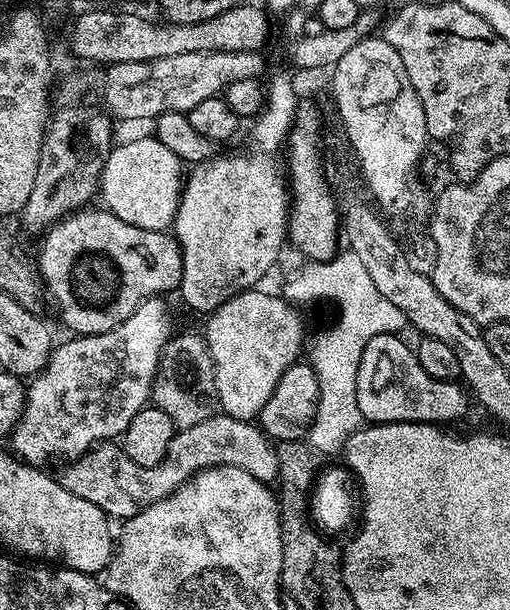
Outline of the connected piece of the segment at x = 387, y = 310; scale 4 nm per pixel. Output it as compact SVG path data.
M350 250L337 251L336 255L331 256L328 260L304 262L304 265L285 282L282 295L285 300L297 306L308 304L311 300L332 300L333 306L336 307L336 321L329 328L322 329L313 340L311 337L310 347L306 352L314 374L318 374L320 390L318 410L314 414L314 422L308 427L306 443L308 447L315 448L320 454L325 454L324 452L343 453L348 439L362 427L358 394L356 393L358 390L358 362L362 362L362 350L370 342L370 338L374 338L378 334L383 332L399 333L401 331L399 328L405 327L406 324L404 315L402 310L398 310L398 306L392 305L387 298L382 298L382 294L378 294L378 289L374 286L374 281L370 279L370 273L359 260L358 254L354 254Z

